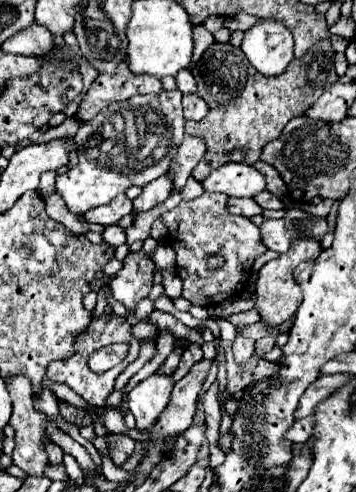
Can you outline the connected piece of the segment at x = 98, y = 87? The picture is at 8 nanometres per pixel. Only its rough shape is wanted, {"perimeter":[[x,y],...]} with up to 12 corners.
{"perimeter":[[121,62],[113,76],[99,74],[81,100],[87,122],[111,102],[159,94],[161,80],[135,76]]}

